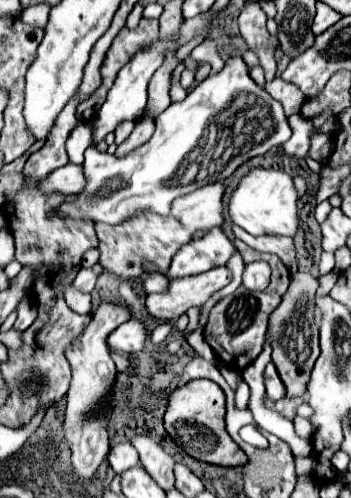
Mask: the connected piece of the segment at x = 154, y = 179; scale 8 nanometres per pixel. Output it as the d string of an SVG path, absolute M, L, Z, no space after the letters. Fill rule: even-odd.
M231 55L225 59L225 67L195 85L193 91L187 93L185 101L171 103L155 119L157 129L153 137L145 145L131 151L127 157L117 159L115 155L101 153L95 145L89 145L83 163L87 187L79 193L75 203L63 205L61 213L71 217L87 217L91 221L103 221L109 225L117 225L123 219L133 217L135 211L143 209L151 209L159 215L169 213L169 205L175 197L201 187L201 183L197 181L193 181L191 185L181 185L177 171L183 159L197 147L197 139L203 137L211 119L215 119L219 127L229 127L227 131L231 131L231 135L241 135L243 141L239 155L235 155L227 163L225 175L231 175L251 157L265 155L269 149L283 145L291 137L291 127L281 103L277 103L263 87L259 87L251 79L249 67L241 55Z

